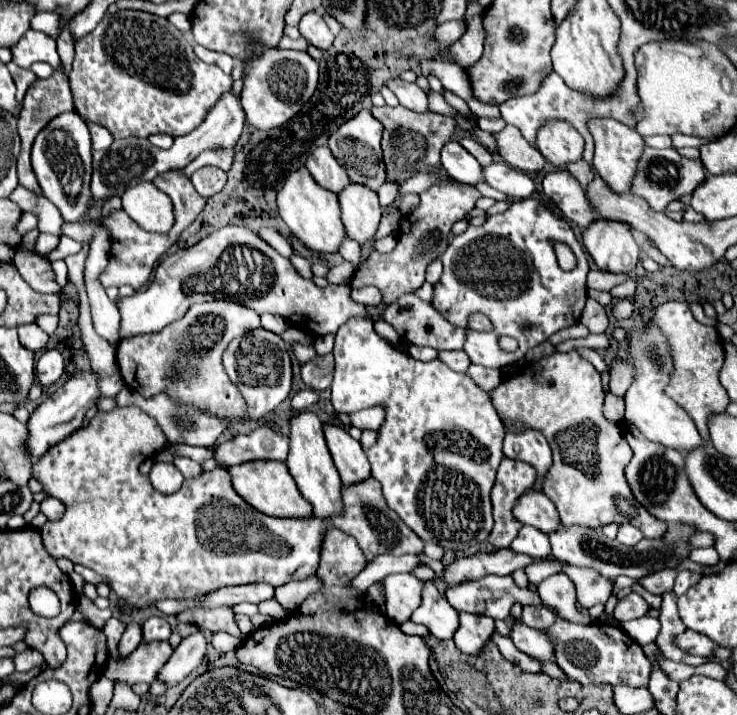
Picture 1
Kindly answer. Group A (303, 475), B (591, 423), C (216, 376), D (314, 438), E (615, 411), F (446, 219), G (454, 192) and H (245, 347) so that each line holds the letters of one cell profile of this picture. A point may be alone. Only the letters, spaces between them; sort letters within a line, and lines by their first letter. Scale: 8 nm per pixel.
A D
B
C
E
F G
H

